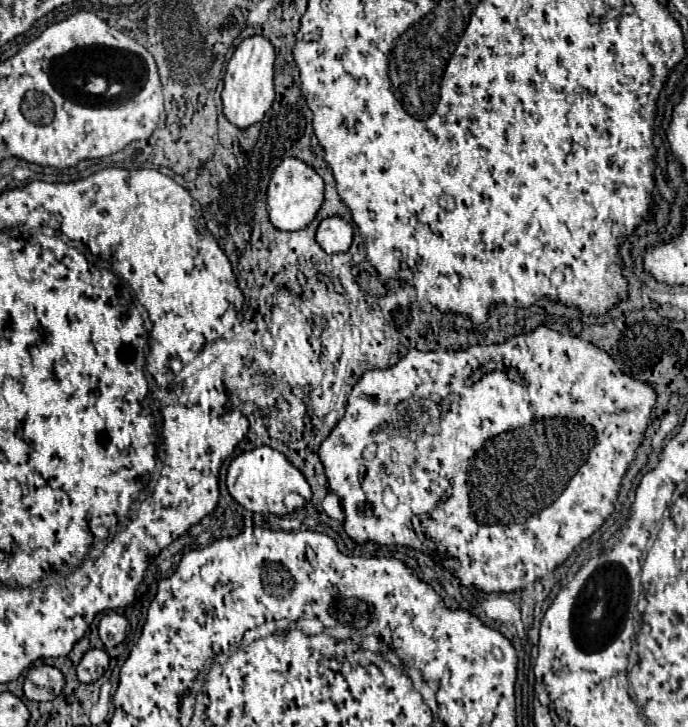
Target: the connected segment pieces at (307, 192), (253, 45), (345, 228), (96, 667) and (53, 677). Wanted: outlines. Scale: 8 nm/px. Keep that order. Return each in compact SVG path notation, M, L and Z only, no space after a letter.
M293 157L283 159L275 167L267 189L267 207L271 223L281 231L299 231L307 227L323 205L323 193L325 193L323 179L317 175L317 171L313 171L313 167L301 163L301 159Z
M253 35L253 37L243 39L237 45L231 61L227 63L227 71L225 71L225 79L223 79L225 89L221 93L223 113L239 129L245 129L245 127L261 121L265 111L271 107L271 103L275 99L273 61L275 61L275 51L273 51L271 41L265 39L263 35Z
M339 215L323 219L319 229L317 229L317 243L327 253L345 253L345 251L349 251L351 239L353 239L353 227L349 225L349 221L345 221Z
M89 649L77 667L77 679L81 683L93 683L101 679L107 667L109 667L109 655L103 649Z
M37 665L31 667L25 677L25 697L31 701L53 701L65 685L65 677L57 667Z

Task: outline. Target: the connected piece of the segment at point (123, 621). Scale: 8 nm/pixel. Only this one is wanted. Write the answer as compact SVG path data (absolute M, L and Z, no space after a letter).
M115 611L107 613L99 623L99 637L105 643L105 647L115 647L127 637L127 627L129 621L125 615L119 615Z

